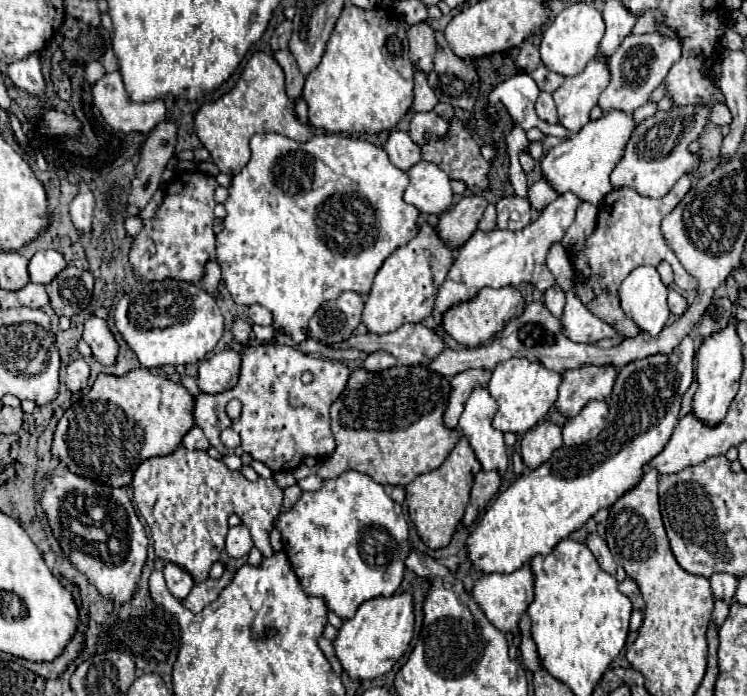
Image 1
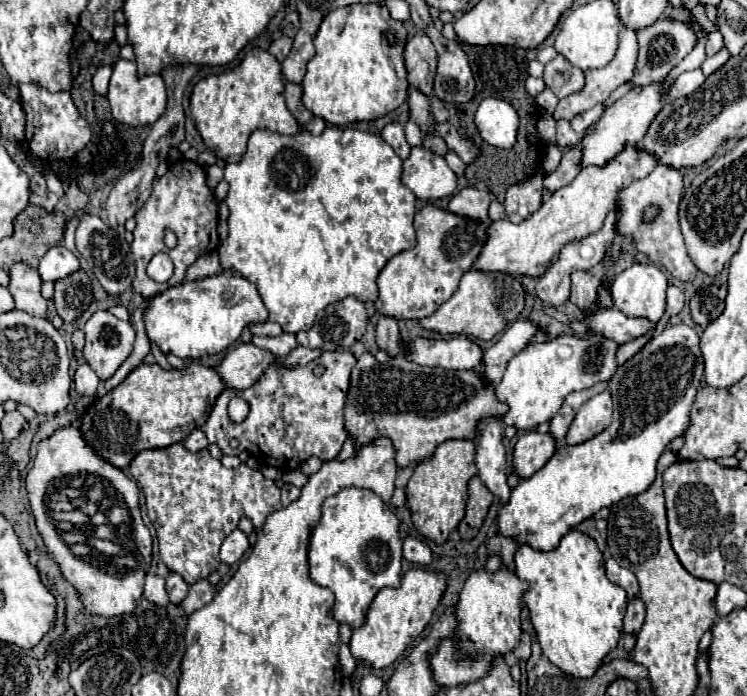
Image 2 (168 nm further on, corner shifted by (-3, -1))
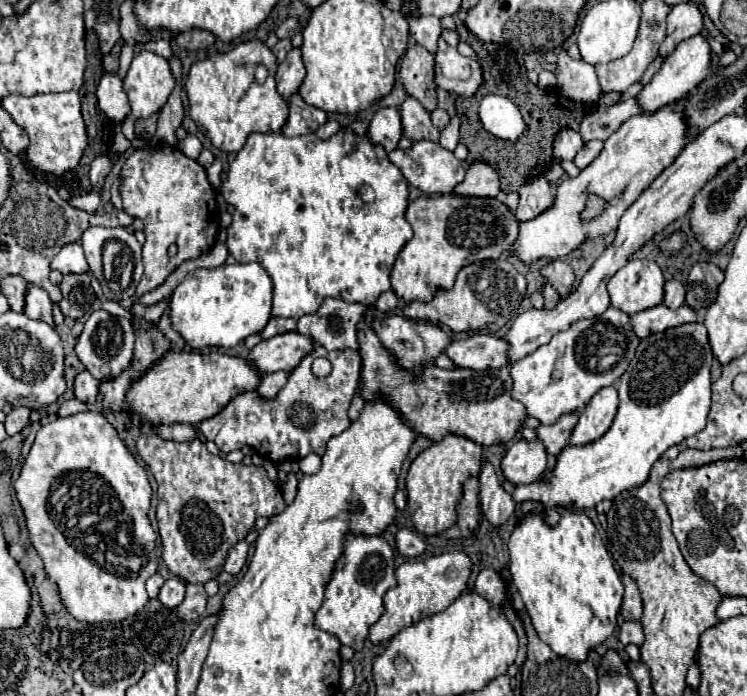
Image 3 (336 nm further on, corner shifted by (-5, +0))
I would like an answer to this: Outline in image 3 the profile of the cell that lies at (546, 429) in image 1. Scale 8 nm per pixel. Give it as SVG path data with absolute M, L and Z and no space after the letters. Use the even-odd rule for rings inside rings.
M535 439L531 443L517 441L501 459L501 473L513 485L529 485L539 481L547 469L547 451Z

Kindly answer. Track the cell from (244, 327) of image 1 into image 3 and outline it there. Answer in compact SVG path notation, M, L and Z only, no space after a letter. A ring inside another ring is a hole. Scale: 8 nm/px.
M271 317L269 323L265 325L265 329L261 331L263 339L271 339L279 333L289 333L297 329L297 319L285 319L285 317Z

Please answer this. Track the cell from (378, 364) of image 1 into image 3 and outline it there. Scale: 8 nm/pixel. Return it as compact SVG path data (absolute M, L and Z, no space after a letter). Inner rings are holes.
M385 291L379 295L375 307L381 311L381 313L389 313L389 311L395 311L395 307L401 305L401 299L395 295L395 291Z

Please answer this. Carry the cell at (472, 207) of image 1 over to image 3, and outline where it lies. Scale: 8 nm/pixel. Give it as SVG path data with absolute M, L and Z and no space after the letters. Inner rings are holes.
M475 161L467 167L465 179L455 187L455 195L475 195L475 197L497 197L499 193L499 173L497 167L485 161Z

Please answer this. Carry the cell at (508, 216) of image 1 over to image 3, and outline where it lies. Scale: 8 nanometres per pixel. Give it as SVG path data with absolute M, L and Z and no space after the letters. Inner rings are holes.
M537 177L527 181L525 185L521 185L519 189L519 207L517 207L517 219L519 221L529 221L535 219L537 215L541 215L543 211L547 211L553 205L553 197L551 197L551 189L545 177Z

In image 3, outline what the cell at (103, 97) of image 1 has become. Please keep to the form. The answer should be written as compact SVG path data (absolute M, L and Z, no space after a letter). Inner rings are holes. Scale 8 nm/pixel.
M141 51L133 57L133 63L129 67L129 73L123 81L123 87L125 87L125 93L129 97L129 103L131 103L131 113L129 117L125 119L123 123L123 135L133 141L135 135L133 135L133 125L139 117L149 117L153 113L159 113L163 109L163 105L167 103L173 87L175 87L175 79L171 75L171 67L169 67L169 61L163 59L161 55L157 53L151 53L151 51Z

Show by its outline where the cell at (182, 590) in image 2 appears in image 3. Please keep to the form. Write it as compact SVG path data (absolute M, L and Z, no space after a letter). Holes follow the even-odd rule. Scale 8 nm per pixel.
M171 577L165 581L165 585L161 587L159 591L159 601L169 607L169 609L175 609L185 597L185 581L179 579L179 577Z

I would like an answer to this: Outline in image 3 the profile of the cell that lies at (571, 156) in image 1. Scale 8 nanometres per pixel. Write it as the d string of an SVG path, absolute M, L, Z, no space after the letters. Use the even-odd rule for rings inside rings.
M693 35L685 41L681 41L677 45L677 49L665 59L659 73L637 95L643 111L657 111L669 103L679 101L681 97L687 97L707 75L711 75L711 53L713 53L713 49L709 45L709 37L705 37L705 35Z

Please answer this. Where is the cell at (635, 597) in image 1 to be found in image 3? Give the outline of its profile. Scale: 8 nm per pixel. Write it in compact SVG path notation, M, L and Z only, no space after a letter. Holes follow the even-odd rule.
M625 621L625 623L621 625L619 639L621 639L623 645L633 643L633 645L641 647L641 645L643 645L643 627L641 627L641 623L639 623L639 621Z

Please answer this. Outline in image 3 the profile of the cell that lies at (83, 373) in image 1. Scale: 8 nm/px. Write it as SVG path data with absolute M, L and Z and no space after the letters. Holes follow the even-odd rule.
M81 371L73 383L75 399L93 405L97 399L97 387L99 387L99 381L93 379L93 375L89 375L89 371Z

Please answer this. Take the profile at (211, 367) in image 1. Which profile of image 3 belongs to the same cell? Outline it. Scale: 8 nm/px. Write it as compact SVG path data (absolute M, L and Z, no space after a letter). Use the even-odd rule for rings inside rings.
M291 331L261 341L249 351L247 359L263 375L275 371L293 371L301 363L301 359L313 351L313 347L315 343L309 335Z

